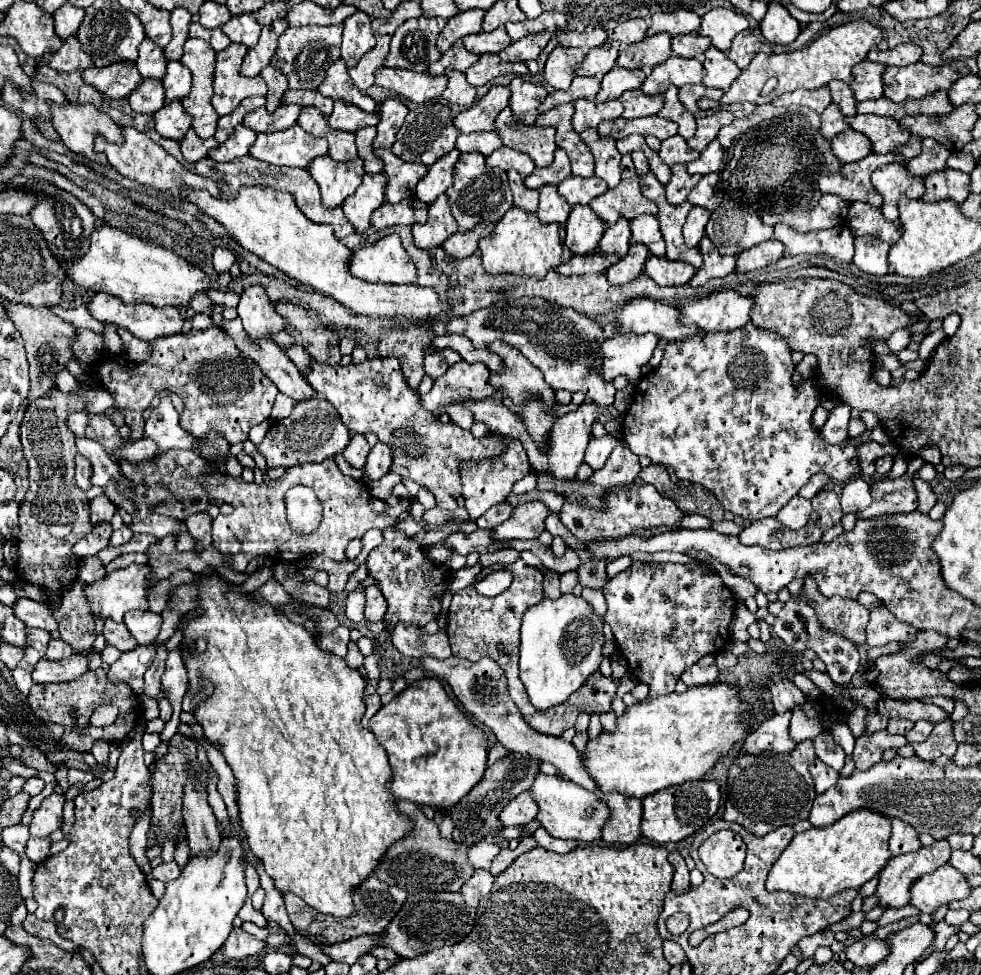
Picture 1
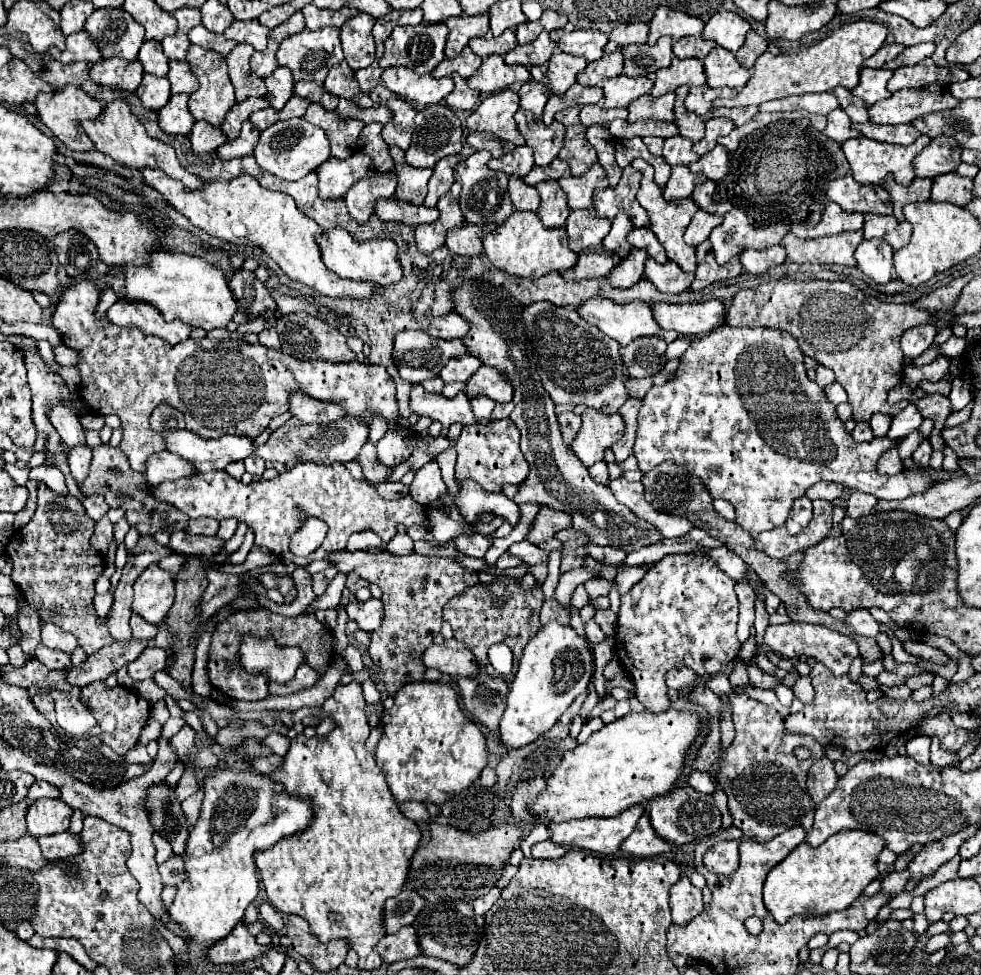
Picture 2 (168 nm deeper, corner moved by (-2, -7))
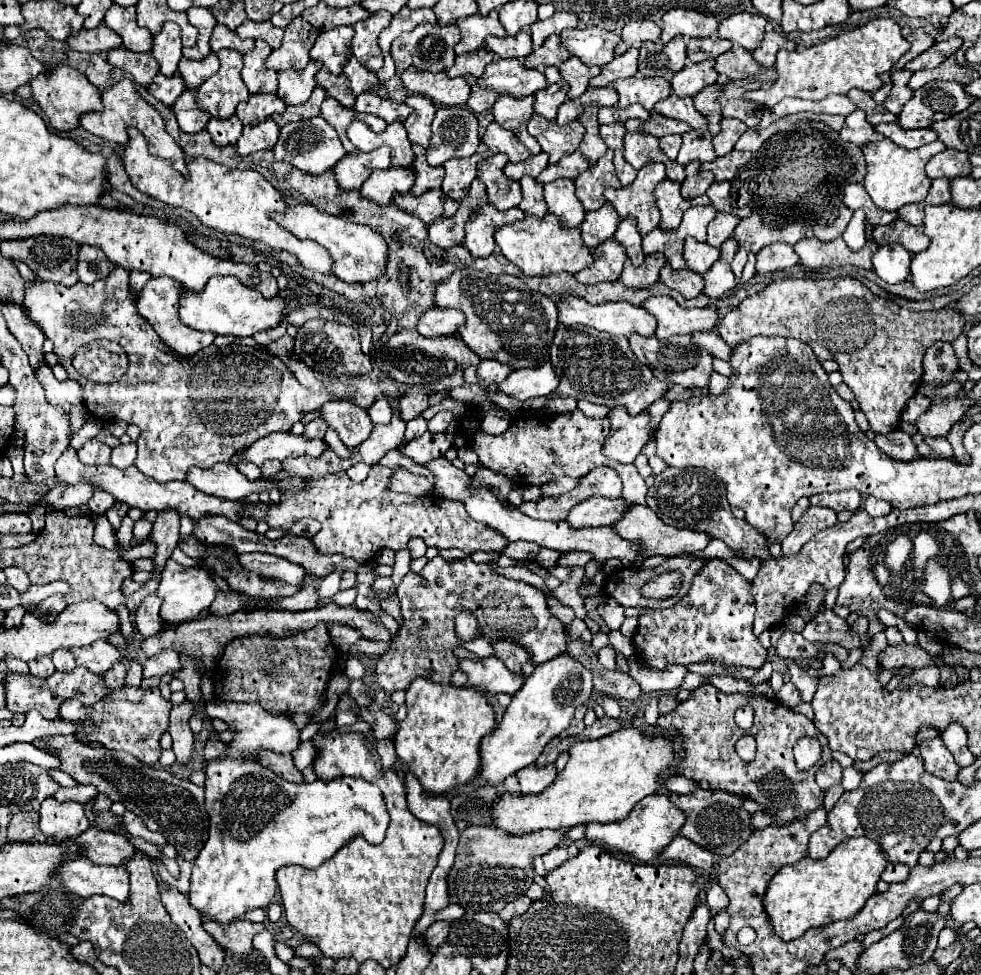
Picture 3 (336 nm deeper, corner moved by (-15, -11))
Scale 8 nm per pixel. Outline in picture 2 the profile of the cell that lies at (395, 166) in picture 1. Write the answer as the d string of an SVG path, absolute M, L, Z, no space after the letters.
M392 147L390 155L396 161L396 165L394 165L394 173L398 179L396 199L422 205L424 197L426 197L426 183L432 175L432 169L416 169L416 167L408 165L404 159L404 151L400 147Z

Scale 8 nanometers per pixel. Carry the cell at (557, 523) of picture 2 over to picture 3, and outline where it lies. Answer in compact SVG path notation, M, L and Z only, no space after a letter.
M589 497L585 501L581 501L579 505L575 505L569 515L567 515L567 523L575 529L583 529L583 527L601 527L601 525L611 525L619 519L619 515L629 507L631 503L627 503L623 497L619 499L607 499L607 497Z

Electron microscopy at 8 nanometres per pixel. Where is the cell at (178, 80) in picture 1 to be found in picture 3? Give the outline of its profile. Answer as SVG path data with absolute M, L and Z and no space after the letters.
M209 53L207 59L203 61L191 61L191 59L181 59L179 63L179 75L185 81L185 89L189 91L197 91L197 87L201 87L213 73L217 73L219 69L219 59L215 53Z

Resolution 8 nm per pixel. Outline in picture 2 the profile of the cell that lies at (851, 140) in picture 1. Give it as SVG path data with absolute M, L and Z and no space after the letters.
M920 135L912 145L892 145L892 143L882 143L876 139L868 137L856 137L856 139L846 139L842 143L842 149L846 153L846 159L852 167L852 177L862 183L862 185L874 185L874 187L886 187L886 177L892 175L896 183L900 185L910 185L914 179L914 167L912 159L930 143L928 135Z

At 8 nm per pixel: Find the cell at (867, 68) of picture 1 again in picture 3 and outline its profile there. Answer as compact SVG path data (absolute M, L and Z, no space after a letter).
M903 69L903 71L895 71L895 73L891 73L893 87L891 87L889 97L883 101L883 105L885 105L885 109L887 109L887 111L891 111L891 113L899 115L901 107L911 99L913 91L907 87L909 77L911 77L911 71L905 71L905 69Z

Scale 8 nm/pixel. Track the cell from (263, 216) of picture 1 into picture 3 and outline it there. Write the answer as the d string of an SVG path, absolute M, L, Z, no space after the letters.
M131 129L129 137L131 139L125 147L123 165L131 183L139 191L167 205L175 205L175 207L183 207L191 211L209 229L233 233L251 241L261 241L279 251L289 251L291 255L299 259L299 263L305 269L331 275L331 255L327 249L319 247L317 243L297 239L285 227L279 227L279 223L273 221L271 213L283 213L287 211L287 205L285 205L283 195L261 173L229 169L225 165L219 165L207 159L189 159L187 161L189 179L185 179L179 171L173 169L171 163L149 155L147 141L137 129Z

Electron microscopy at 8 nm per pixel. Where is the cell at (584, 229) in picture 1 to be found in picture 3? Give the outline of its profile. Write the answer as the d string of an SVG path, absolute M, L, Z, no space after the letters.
M605 203L601 209L587 213L585 219L583 219L583 223L581 223L583 245L589 247L589 249L595 249L603 241L613 239L619 223L621 223L621 217L611 207L611 203Z

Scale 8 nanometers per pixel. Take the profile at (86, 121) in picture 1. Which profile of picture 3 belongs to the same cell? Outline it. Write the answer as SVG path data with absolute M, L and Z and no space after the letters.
M59 65L49 75L39 75L31 81L31 91L33 99L39 103L43 113L47 115L49 123L57 131L73 131L79 127L79 117L85 113L99 113L103 111L101 103L101 91L87 81L85 75L75 71L69 65Z

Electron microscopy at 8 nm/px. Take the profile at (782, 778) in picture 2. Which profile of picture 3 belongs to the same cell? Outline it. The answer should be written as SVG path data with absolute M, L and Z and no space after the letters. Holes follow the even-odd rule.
M701 685L699 689L691 691L687 701L679 703L677 709L673 709L669 715L659 715L657 719L657 731L655 733L671 733L671 729L679 729L683 735L683 749L685 759L679 763L679 773L695 779L697 783L709 783L709 789L725 789L731 793L737 793L741 797L753 799L759 805L765 807L765 815L771 815L773 825L793 823L795 819L805 819L811 811L819 809L823 805L825 793L815 783L817 765L809 771L801 771L795 765L793 757L793 745L801 737L817 737L821 743L821 761L831 761L831 749L825 735L819 735L813 721L805 715L793 713L789 707L785 707L779 701L771 701L765 697L753 697L733 693L725 695L713 685ZM751 703L755 709L755 723L751 729L737 727L733 715L737 707ZM743 735L753 735L757 739L757 755L753 761L745 763L735 753L735 743Z

